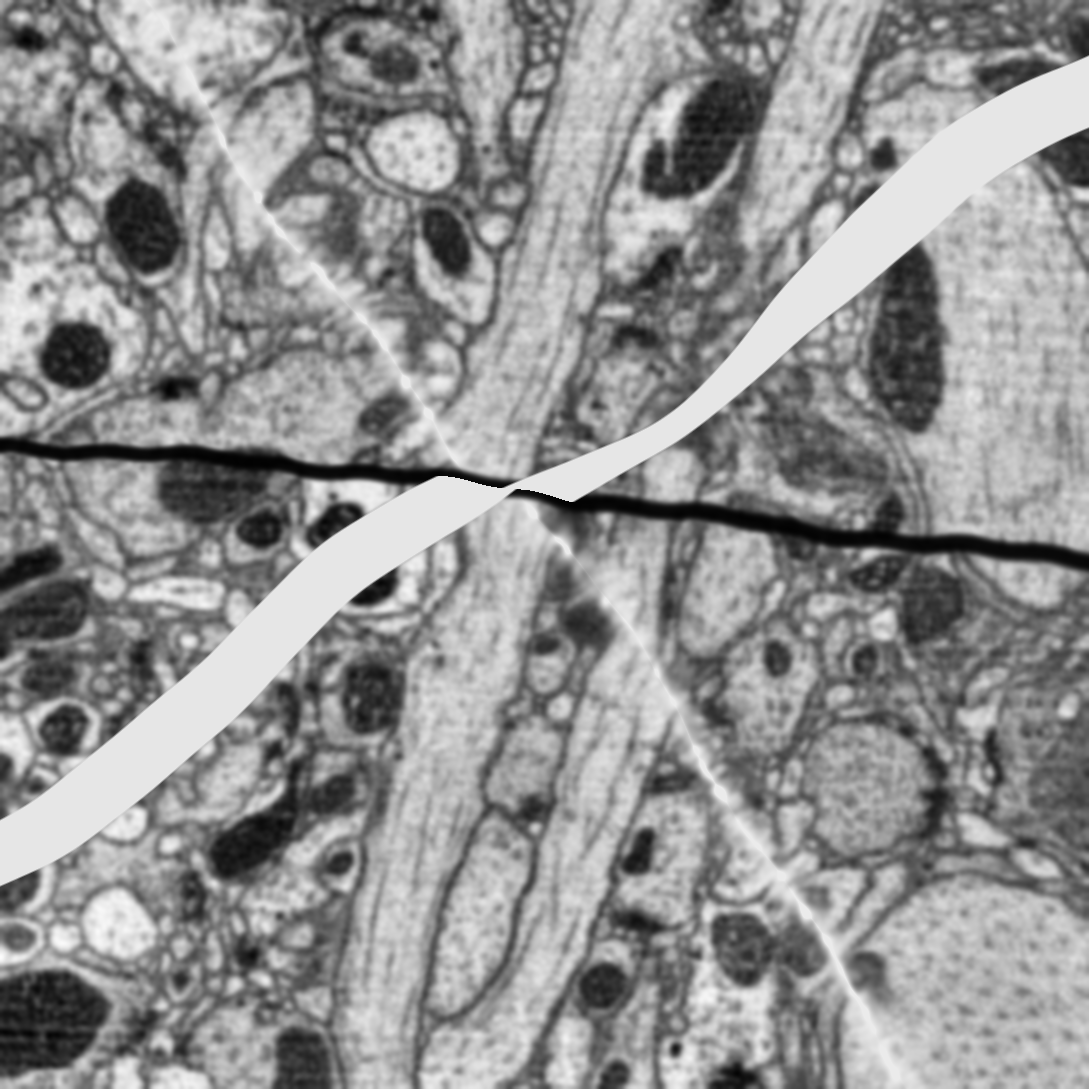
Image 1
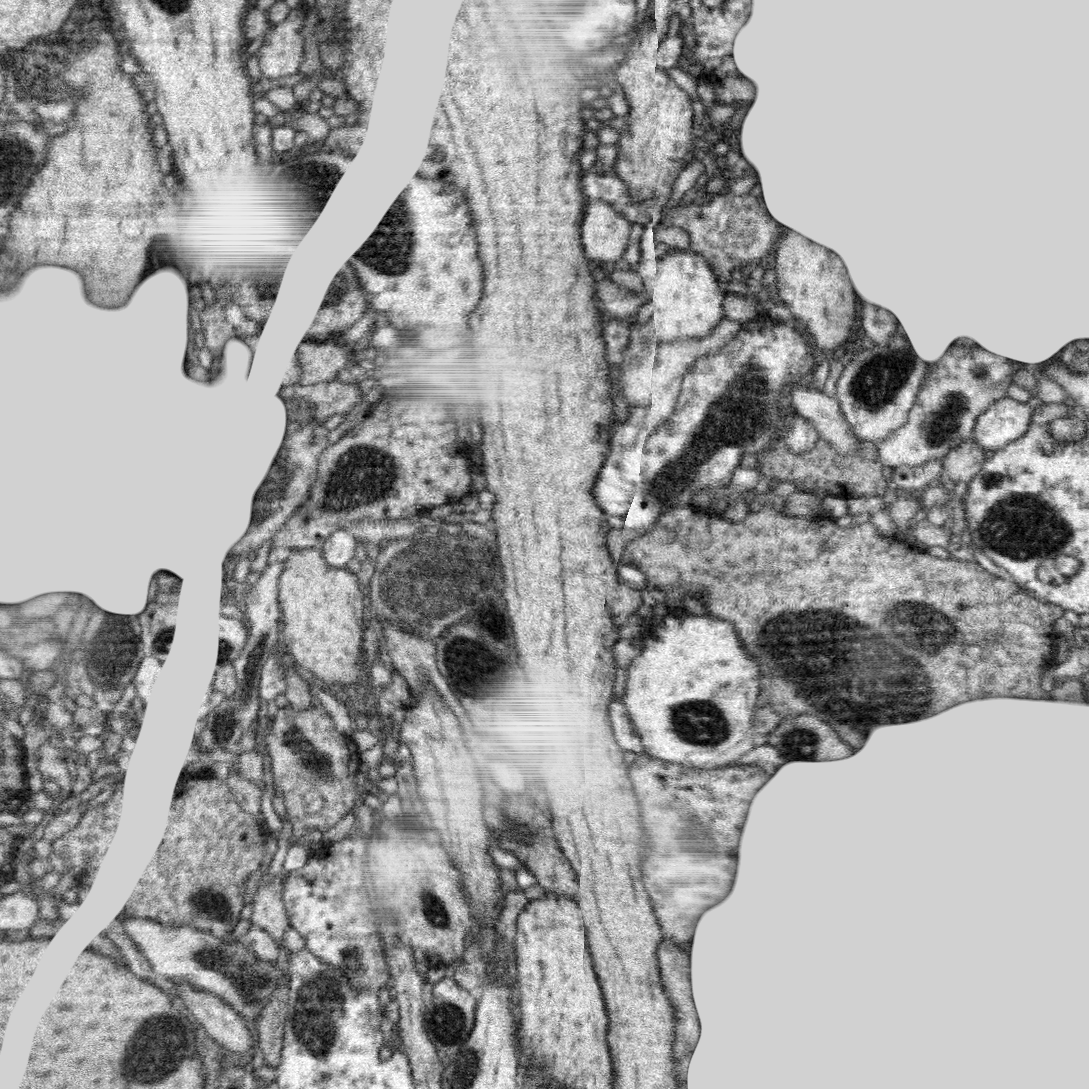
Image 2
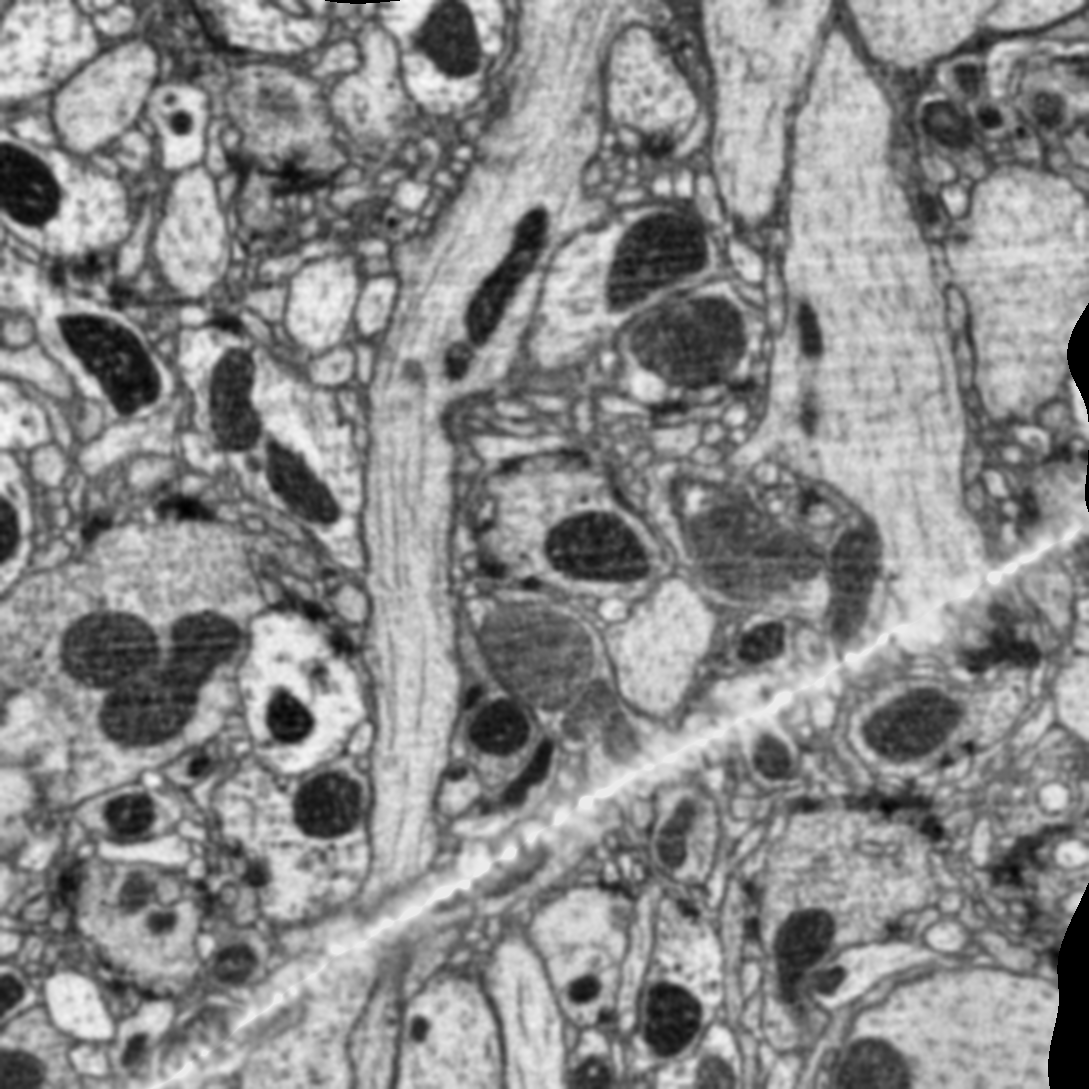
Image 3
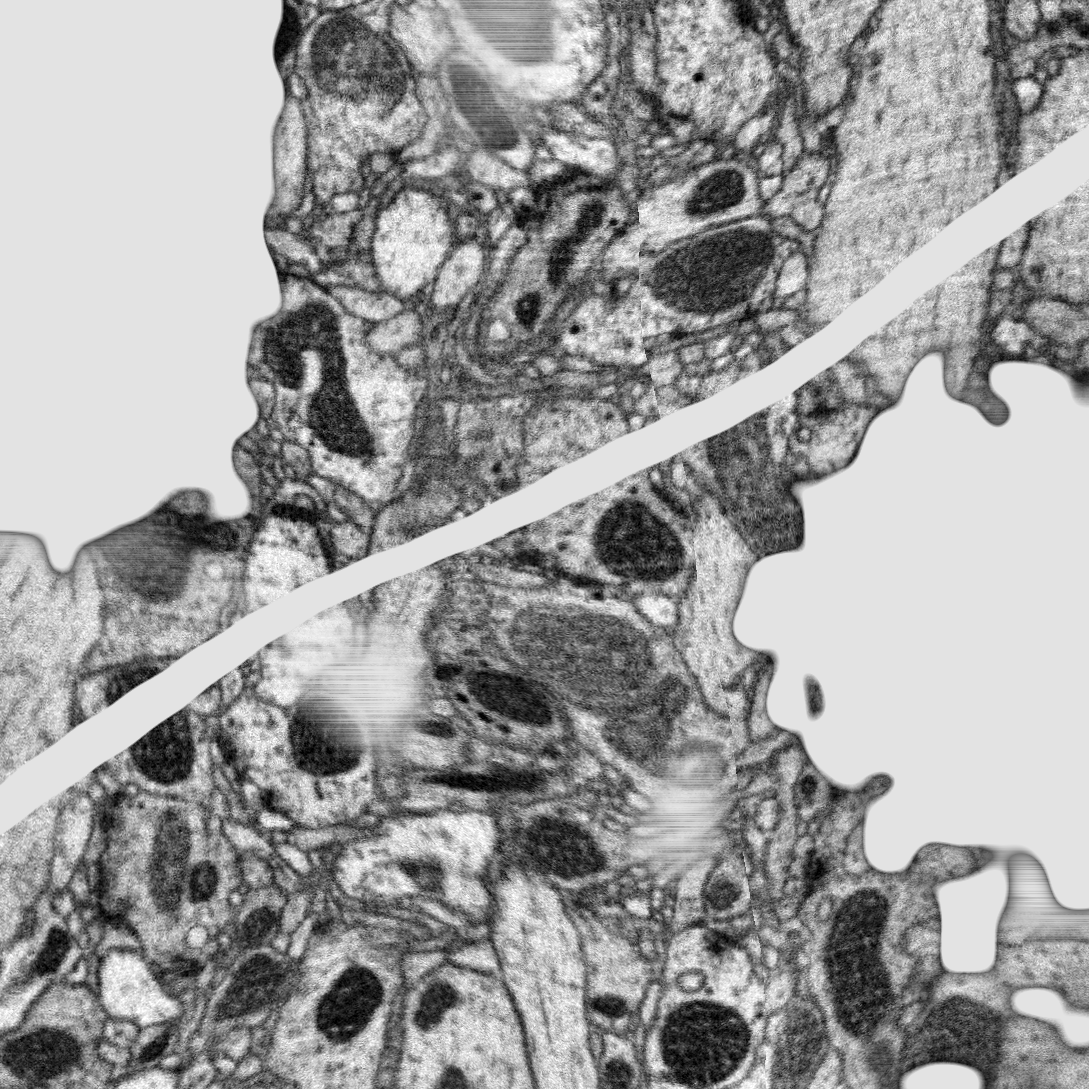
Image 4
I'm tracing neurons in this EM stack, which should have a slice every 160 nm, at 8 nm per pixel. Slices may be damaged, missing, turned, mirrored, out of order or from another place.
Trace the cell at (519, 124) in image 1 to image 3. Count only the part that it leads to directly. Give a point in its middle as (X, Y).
(374, 309)

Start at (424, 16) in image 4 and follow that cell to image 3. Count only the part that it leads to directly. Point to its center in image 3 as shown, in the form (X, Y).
(372, 101)

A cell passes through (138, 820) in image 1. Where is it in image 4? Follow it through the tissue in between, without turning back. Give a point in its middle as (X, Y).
(129, 989)

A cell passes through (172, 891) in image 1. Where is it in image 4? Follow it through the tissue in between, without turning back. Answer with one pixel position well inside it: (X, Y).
(57, 1049)

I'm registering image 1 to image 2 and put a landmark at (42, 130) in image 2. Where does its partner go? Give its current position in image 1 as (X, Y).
(997, 51)

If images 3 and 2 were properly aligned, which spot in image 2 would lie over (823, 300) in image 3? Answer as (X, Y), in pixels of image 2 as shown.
(138, 262)

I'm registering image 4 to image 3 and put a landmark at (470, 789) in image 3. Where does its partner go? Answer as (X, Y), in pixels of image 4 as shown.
(475, 749)

